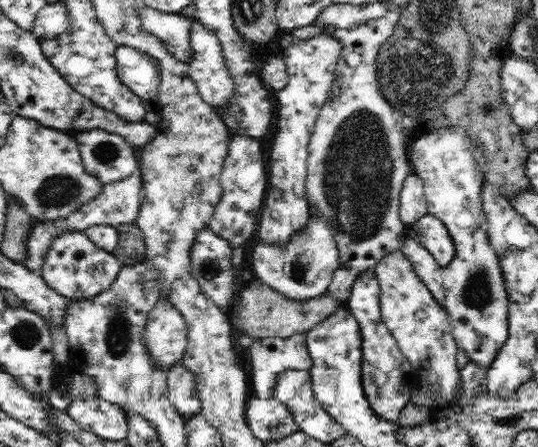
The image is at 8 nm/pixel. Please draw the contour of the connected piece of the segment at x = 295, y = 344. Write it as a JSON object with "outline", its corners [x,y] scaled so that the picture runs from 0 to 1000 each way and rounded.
{"outline":[[[552,745],[537,756],[496,754],[474,761],[463,776],[463,817],[467,817],[463,866],[468,870],[468,881],[474,890],[509,890],[515,839],[522,830],[530,830],[530,826],[578,826],[580,796],[574,794],[574,779],[567,774],[567,754],[571,754],[571,745]]]}

